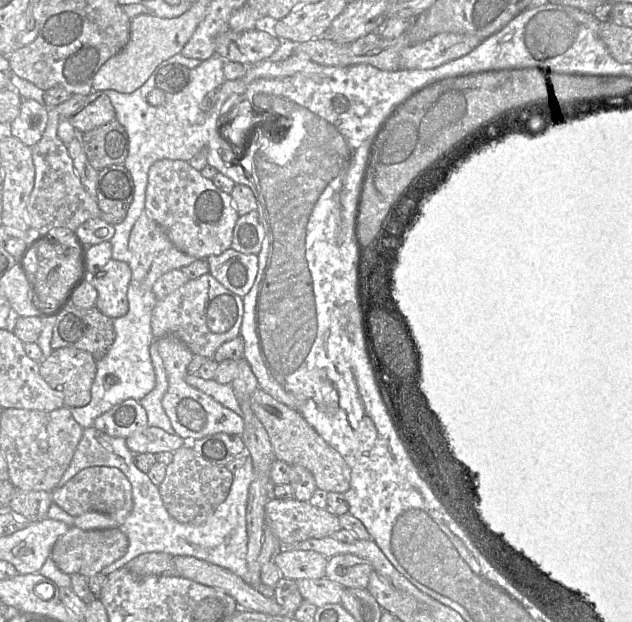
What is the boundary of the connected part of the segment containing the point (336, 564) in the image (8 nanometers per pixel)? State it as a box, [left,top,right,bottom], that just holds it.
[326,554,372,588]

